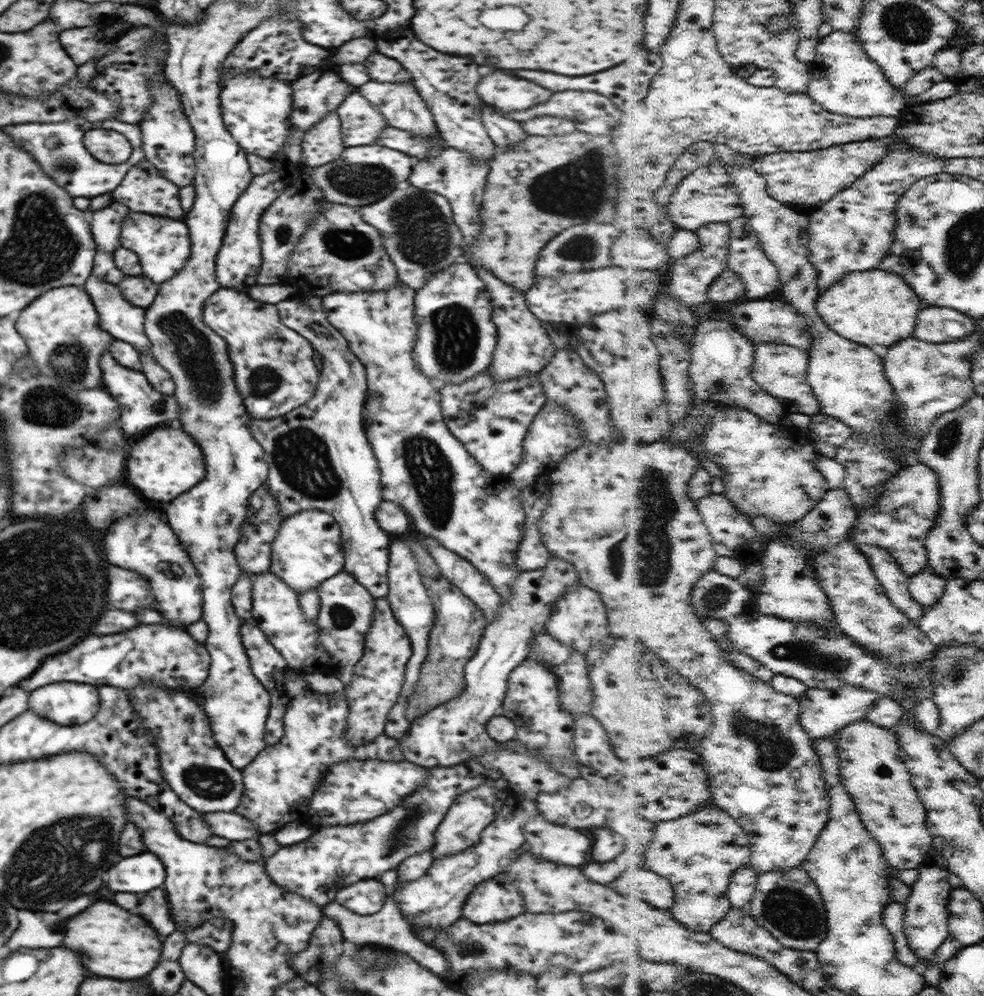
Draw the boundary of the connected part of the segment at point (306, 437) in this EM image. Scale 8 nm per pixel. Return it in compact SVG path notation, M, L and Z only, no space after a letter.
M301 294L284 302L277 302L280 320L292 330L306 337L320 354L322 372L319 374L316 392L308 403L295 408L284 416L270 420L249 418L247 425L258 444L262 445L265 461L269 467L268 487L270 495L278 501L278 511L282 517L290 517L298 512L316 510L334 517L342 533L343 570L354 578L375 598L385 598L389 591L388 567L389 549L395 539L379 527L375 519L382 497L380 469L363 427L363 410L367 400L367 373L365 366L350 350L345 336L328 320L322 298L311 294Z

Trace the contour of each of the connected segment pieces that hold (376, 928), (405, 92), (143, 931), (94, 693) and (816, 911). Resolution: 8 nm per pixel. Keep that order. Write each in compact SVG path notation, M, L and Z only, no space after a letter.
M393 892L387 894L388 900L384 906L376 912L376 914L368 916L358 916L355 912L350 912L345 906L337 902L331 902L323 907L323 914L333 918L340 927L343 937L348 942L353 942L358 946L374 945L398 952L408 954L416 963L420 964L424 969L434 972L436 977L444 980L448 977L450 966L444 960L442 953L434 948L430 948L424 941L420 940L411 929L411 924L403 917L401 910L397 907L396 899L393 897Z
M370 80L366 84L357 87L357 90L368 102L375 105L380 114L386 119L389 127L428 137L433 142L433 147L427 150L425 157L422 158L423 160L432 160L441 155L446 146L439 141L434 115L426 108L426 104L420 100L421 96L418 96L418 92L412 84L392 84L392 82L382 84L382 82Z
M96 902L82 910L80 914L72 916L64 926L62 926L62 946L78 952L82 956L82 964L98 976L104 978L116 978L116 980L134 980L140 976L146 976L160 958L162 942L158 940L158 934L154 928L146 926L146 922L122 910L116 904L108 902Z
M52 683L29 694L27 710L60 726L81 725L100 708L97 685L82 683Z
M805 866L794 870L771 870L760 874L760 884L749 911L770 929L786 948L817 952L828 938L828 909L820 887Z

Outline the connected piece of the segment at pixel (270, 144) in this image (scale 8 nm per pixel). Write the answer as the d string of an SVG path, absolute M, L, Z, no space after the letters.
M232 73L226 75L220 85L221 115L232 139L247 154L273 158L292 135L293 82L252 73Z

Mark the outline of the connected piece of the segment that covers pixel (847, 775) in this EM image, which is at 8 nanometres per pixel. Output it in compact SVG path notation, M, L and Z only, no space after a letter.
M866 718L849 724L838 736L843 781L857 802L865 825L882 843L896 869L919 868L934 847L935 838L928 824L929 808L914 784L898 733Z

